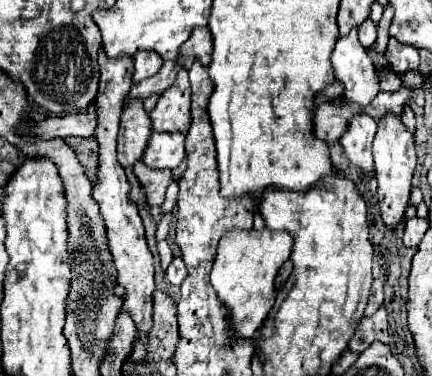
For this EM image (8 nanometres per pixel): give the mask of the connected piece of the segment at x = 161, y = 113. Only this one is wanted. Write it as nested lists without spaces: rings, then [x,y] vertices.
[[[187,70],[179,74],[173,86],[169,86],[155,110],[149,114],[155,132],[187,132],[191,126],[191,90],[187,82]]]

